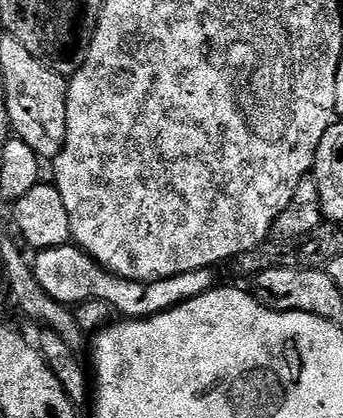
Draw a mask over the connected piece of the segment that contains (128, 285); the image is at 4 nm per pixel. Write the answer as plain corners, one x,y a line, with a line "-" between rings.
76,245
49,247
43,252
45,280
52,279
50,294
65,305
79,305
91,299
108,299
115,310
128,319
149,319
151,315
161,315
178,305
188,303
194,297
202,297
202,293
217,286
216,271
211,267
194,269
190,273
182,273
165,279
127,279
117,275
97,263
87,251

